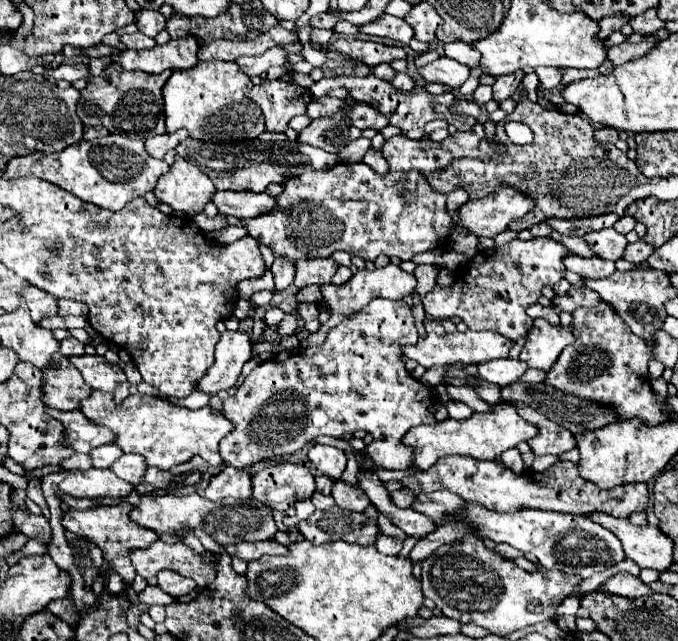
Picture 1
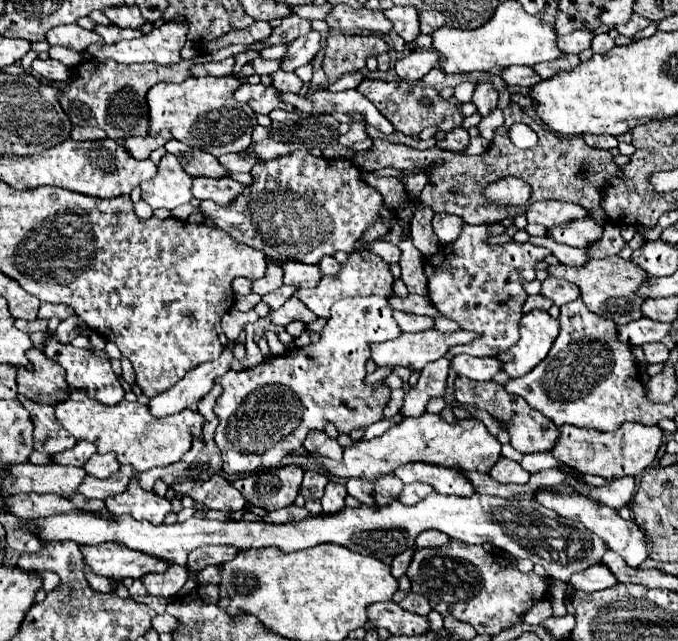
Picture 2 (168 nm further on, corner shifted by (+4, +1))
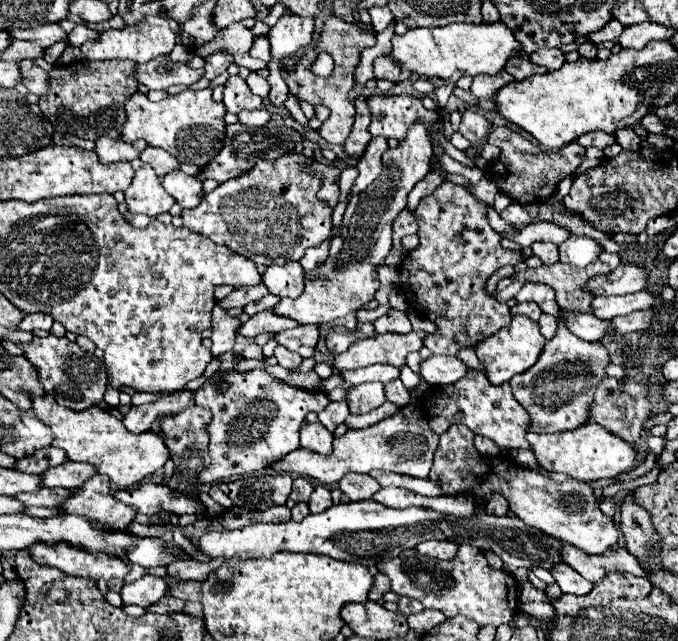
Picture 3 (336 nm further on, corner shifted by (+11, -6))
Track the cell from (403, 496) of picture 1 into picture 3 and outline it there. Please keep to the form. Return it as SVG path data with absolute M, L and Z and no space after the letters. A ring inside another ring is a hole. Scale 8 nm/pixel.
M345 474L339 482L339 488L345 496L349 496L349 500L369 500L373 496L373 492L377 492L377 488L381 488L369 474Z

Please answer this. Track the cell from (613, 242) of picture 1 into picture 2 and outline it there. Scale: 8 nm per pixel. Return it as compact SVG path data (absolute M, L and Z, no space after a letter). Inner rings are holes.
M580 219L580 221L572 221L572 225L566 225L566 227L548 229L548 235L554 241L570 247L584 247L584 249L600 241L602 233L604 233L604 227L598 225L594 219Z

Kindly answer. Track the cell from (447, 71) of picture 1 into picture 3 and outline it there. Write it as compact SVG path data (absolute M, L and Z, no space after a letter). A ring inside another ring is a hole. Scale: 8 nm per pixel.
M377 58L373 62L373 72L375 72L375 78L383 78L383 80L389 80L389 82L399 82L399 80L405 80L409 78L409 72L397 68L397 64L393 64L393 60L389 58Z

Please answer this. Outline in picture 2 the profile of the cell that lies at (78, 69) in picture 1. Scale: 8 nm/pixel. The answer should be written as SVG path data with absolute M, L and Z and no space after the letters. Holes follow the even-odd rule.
M34 59L32 63L32 69L36 73L40 73L42 77L54 81L54 83L62 83L62 81L68 81L68 77L72 75L70 69L66 65L62 65L60 61L54 61L54 59L46 59L46 61L40 61L40 59Z

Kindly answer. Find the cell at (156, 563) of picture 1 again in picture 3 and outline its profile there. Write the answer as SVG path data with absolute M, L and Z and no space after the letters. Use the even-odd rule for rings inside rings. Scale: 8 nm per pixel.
M61 540L55 544L37 542L29 548L31 558L41 566L55 566L71 576L93 576L93 578L125 578L129 574L129 566L117 558L107 556L105 552L87 552L85 548L71 546Z

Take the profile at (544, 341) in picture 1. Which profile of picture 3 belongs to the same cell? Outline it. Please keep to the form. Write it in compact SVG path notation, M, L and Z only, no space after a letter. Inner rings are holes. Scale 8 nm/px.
M513 316L509 326L477 342L475 354L481 360L491 384L503 384L503 382L509 382L515 374L529 370L537 362L537 356L541 356L543 346L545 346L545 338L539 332L539 324L527 316Z

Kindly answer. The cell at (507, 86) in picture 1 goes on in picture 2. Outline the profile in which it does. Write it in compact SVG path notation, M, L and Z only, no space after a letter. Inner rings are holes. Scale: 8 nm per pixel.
M478 83L472 103L478 107L478 113L484 117L498 105L498 91L492 87L492 83Z

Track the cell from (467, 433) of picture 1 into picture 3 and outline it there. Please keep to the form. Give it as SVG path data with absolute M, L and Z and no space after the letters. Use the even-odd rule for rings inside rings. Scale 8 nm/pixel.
M403 408L397 414L361 430L347 430L343 436L333 440L333 450L327 456L317 452L309 452L307 448L297 448L283 456L281 460L271 462L271 470L275 474L291 474L303 478L315 478L321 484L337 484L347 472L367 474L375 468L389 470L397 474L407 474L415 478L427 478L433 454L439 444L439 436L429 428L427 420L417 412L417 408Z

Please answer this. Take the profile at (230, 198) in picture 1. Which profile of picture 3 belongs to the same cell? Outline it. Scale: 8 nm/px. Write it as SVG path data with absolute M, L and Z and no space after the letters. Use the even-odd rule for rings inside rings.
M179 170L163 176L161 186L165 188L167 194L171 194L175 198L175 202L181 208L195 208L203 196L201 182L195 180L195 176L189 176L189 174L179 172Z

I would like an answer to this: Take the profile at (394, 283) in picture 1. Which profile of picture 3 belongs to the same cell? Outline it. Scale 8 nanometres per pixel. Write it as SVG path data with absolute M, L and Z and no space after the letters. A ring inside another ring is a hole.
M413 122L407 130L407 136L399 140L395 148L387 148L383 152L383 172L379 178L359 194L359 202L355 214L351 216L349 234L343 242L339 258L329 258L319 264L317 270L305 272L303 294L295 300L279 300L273 308L277 316L287 316L299 324L325 324L353 314L373 300L373 294L379 288L377 264L383 264L391 250L391 224L397 218L397 212L405 208L407 194L431 170L431 156L433 146L425 124Z

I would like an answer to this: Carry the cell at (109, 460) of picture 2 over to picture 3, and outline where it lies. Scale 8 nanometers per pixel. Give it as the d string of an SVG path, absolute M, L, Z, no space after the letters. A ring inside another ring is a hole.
M65 462L61 466L47 468L41 474L41 484L45 488L77 488L85 480L89 480L95 474L95 468L91 464L81 464L81 462Z

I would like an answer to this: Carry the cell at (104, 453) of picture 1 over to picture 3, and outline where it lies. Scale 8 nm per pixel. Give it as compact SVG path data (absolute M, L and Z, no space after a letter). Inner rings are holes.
M47 446L47 448L33 452L31 456L17 460L13 468L19 472L27 472L27 474L41 474L41 472L45 472L45 468L51 468L51 466L57 466L63 462L67 462L65 452L61 452L53 446Z

